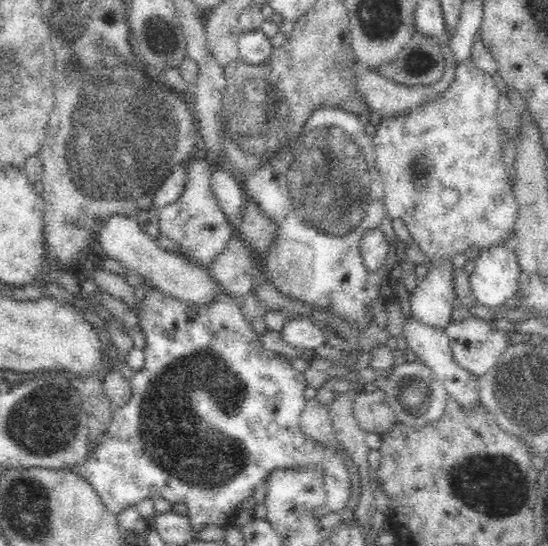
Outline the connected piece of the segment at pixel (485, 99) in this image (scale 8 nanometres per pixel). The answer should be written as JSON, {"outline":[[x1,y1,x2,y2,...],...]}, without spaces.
{"outline":[[468,59,466,63,462,65,456,65,456,77,454,81,450,83,450,87,444,91,444,93,438,93,438,97,434,97,432,101,424,101,420,107,408,111,408,113,402,113,402,115,394,115,394,117,384,117,384,119,378,119,376,117,376,131,372,135,372,143,374,143,374,151,376,151,376,163,378,163,378,169,384,177,384,207,386,207,386,213,392,217,392,219,400,219,410,235,414,237,414,243,420,247,420,251,426,255,426,259,448,259,452,261,458,253,466,255,468,249,474,249,478,247,480,251,488,251,490,247,498,247,498,245,504,245,508,235,514,233,514,223,518,219,518,205,516,205,516,199,514,199,514,185,510,185,510,177,508,177,508,169,506,169,506,163,504,163,504,143,500,139,500,127,498,127,498,97,500,97,500,91,494,83,494,79,490,75,484,75,472,59]]}

